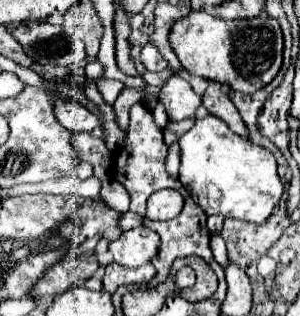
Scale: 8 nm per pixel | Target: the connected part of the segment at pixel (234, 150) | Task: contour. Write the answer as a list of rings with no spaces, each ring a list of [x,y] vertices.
[[[215,115],[197,119],[179,139],[181,169],[179,181],[207,215],[223,215],[251,223],[263,223],[279,205],[283,183],[277,175],[277,161],[271,151],[239,137]]]

